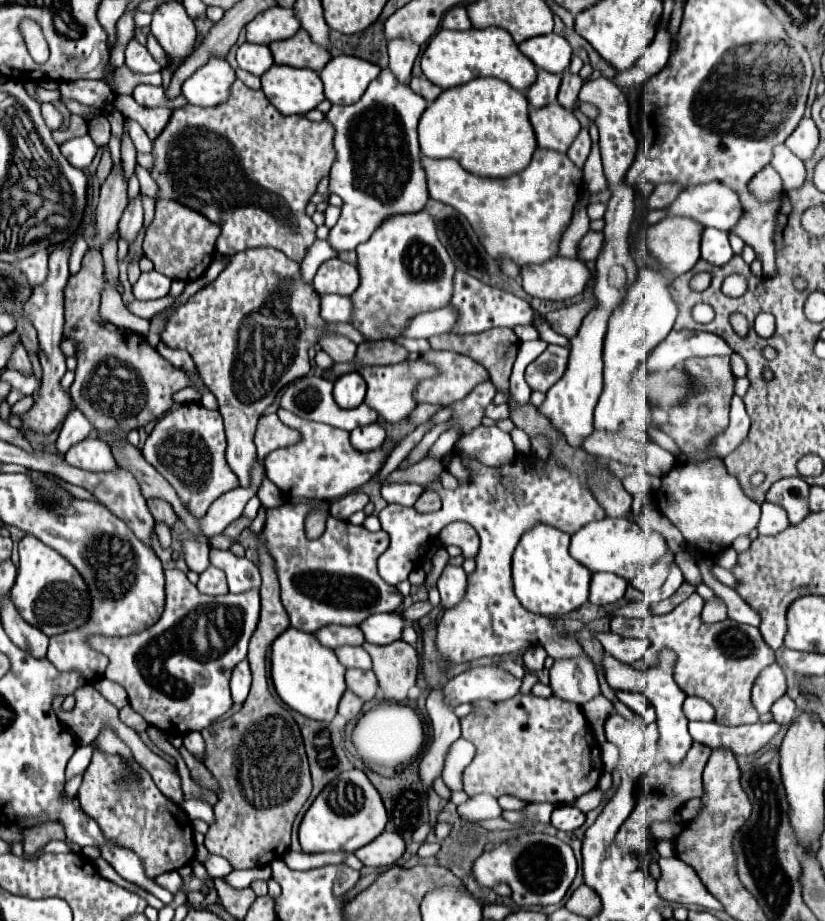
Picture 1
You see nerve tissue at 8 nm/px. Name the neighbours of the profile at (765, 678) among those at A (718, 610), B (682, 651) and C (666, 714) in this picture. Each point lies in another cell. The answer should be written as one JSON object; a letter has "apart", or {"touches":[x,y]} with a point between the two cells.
{"A":"apart","B":{"touches":[753,685]},"C":"apart"}

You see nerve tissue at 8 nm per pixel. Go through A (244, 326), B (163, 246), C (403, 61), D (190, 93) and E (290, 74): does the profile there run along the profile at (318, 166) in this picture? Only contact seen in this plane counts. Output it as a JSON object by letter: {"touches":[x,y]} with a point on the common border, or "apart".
{"A":{"touches":[268,246]},"B":{"touches":[197,212]},"C":"apart","D":{"touches":[217,105]},"E":{"touches":[277,108]}}

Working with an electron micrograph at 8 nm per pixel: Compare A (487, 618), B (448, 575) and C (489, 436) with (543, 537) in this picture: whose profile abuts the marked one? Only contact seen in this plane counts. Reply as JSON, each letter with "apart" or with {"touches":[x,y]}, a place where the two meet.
{"A":{"touches":[511,567]},"B":"apart","C":"apart"}

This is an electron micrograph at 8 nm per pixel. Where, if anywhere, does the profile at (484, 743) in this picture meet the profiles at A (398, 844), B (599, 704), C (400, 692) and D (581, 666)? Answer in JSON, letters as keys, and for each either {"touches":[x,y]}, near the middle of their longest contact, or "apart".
{"A":"apart","B":{"touches":[585,716]},"C":"apart","D":{"touches":[567,701]}}

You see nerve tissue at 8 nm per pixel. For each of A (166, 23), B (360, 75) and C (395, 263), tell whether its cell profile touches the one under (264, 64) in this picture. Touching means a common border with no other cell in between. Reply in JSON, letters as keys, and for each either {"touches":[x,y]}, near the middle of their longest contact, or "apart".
{"A":"apart","B":"apart","C":"apart"}

